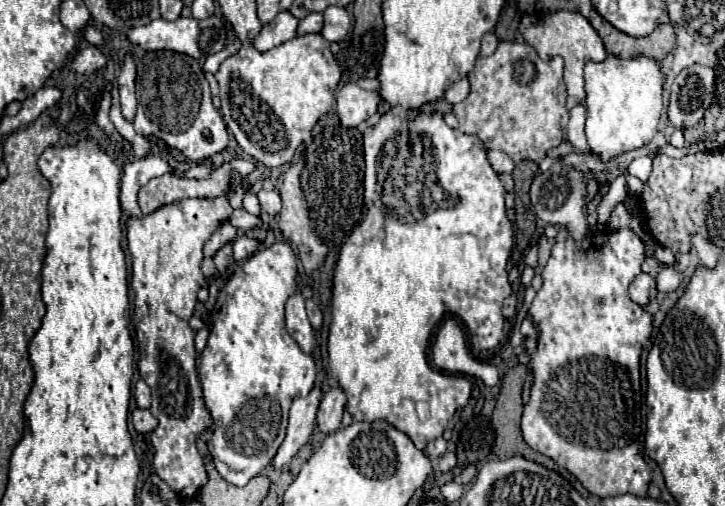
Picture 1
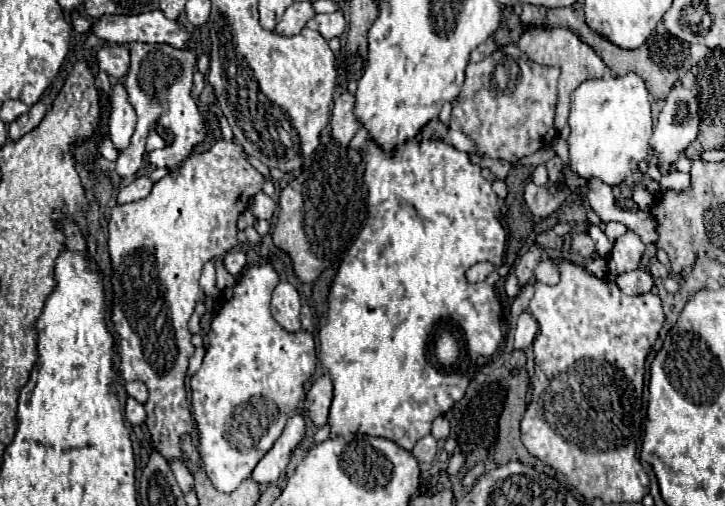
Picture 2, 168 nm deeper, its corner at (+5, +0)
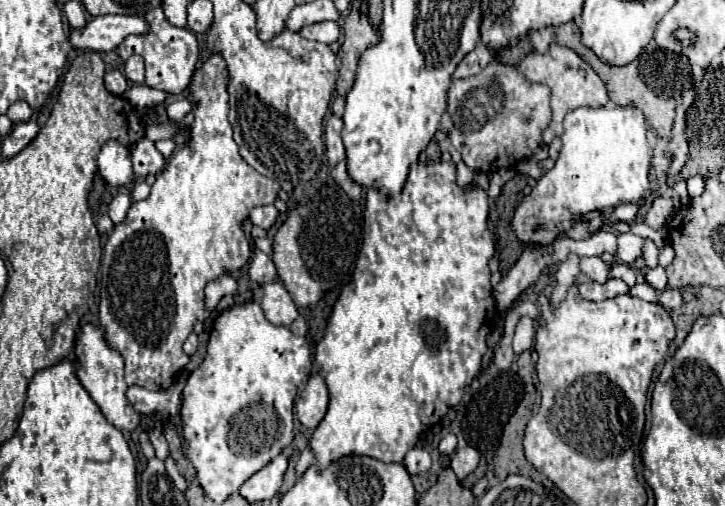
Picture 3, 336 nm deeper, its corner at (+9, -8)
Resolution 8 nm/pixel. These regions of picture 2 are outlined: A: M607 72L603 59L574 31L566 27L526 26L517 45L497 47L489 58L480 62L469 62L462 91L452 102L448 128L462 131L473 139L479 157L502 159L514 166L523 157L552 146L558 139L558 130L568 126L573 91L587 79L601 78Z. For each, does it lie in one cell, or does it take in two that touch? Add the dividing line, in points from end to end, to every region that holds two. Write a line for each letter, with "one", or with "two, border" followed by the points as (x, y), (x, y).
A: two, border (518, 44), (534, 62), (558, 67), (557, 100), (553, 118), (553, 125), (558, 129)

